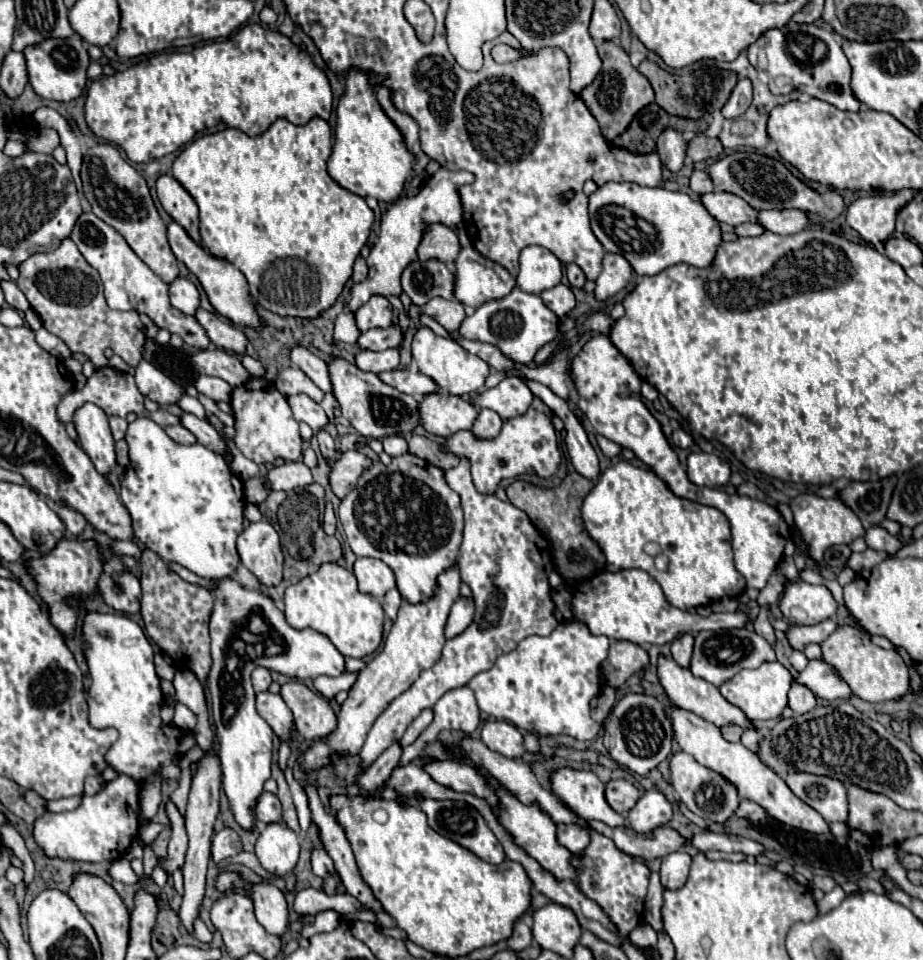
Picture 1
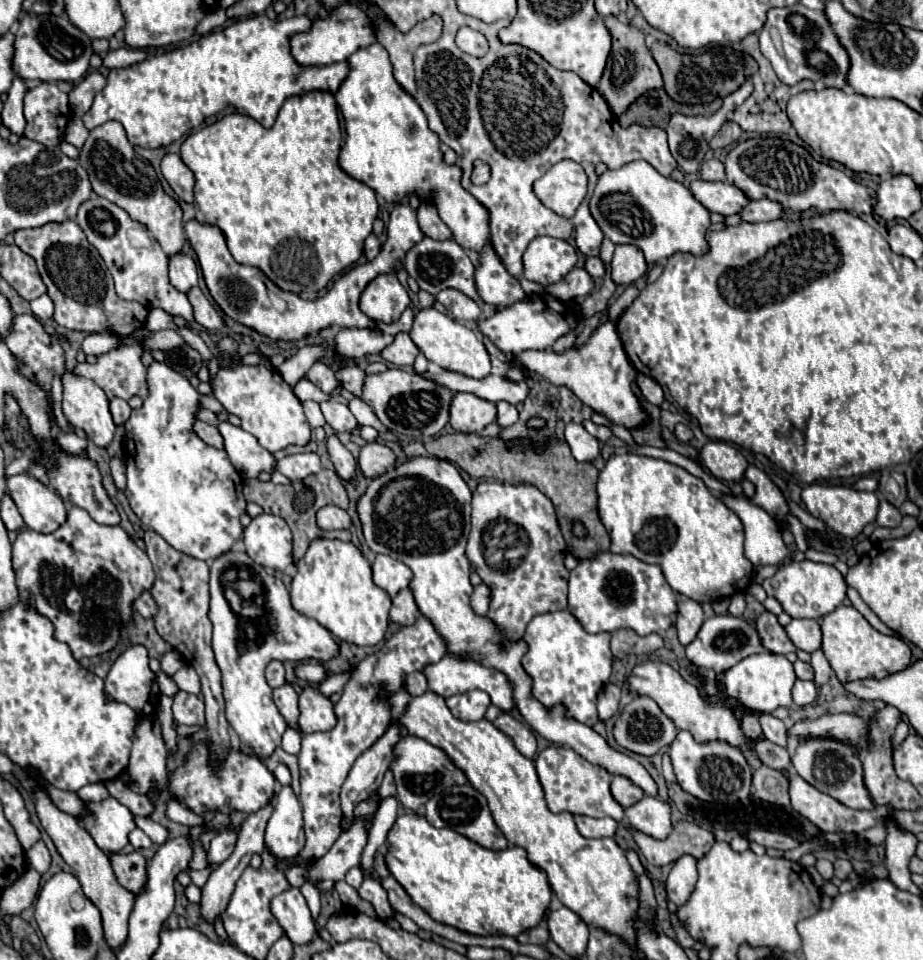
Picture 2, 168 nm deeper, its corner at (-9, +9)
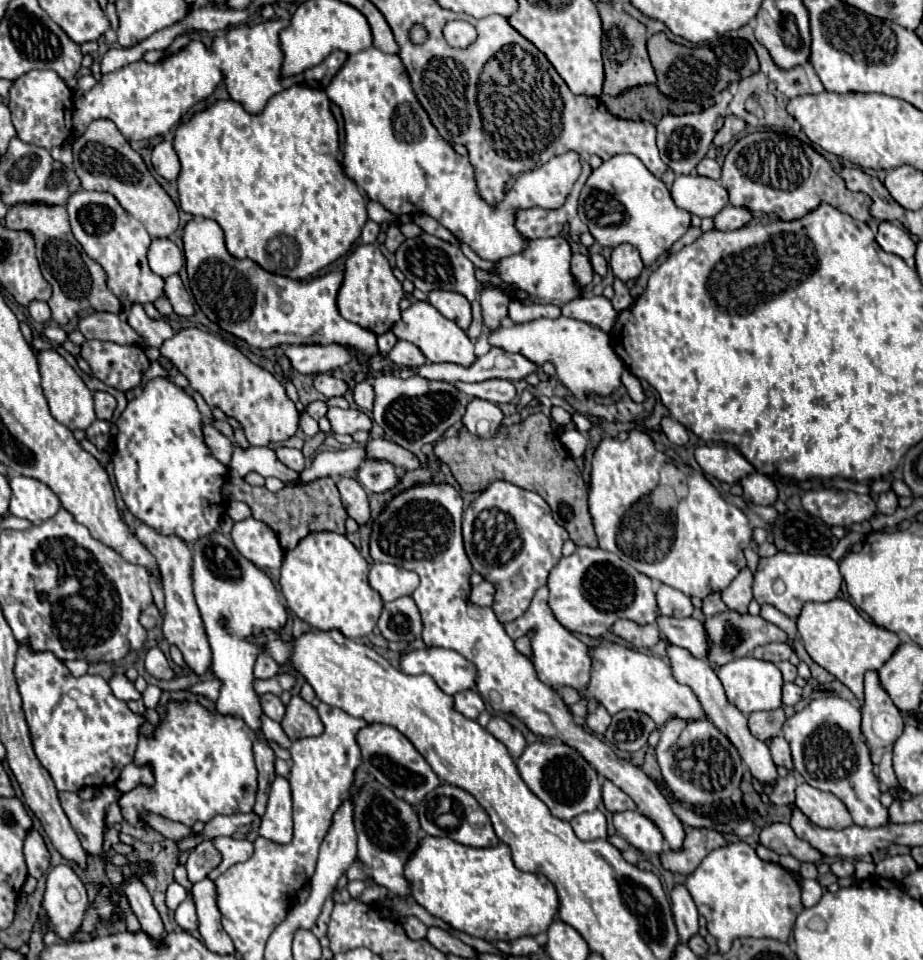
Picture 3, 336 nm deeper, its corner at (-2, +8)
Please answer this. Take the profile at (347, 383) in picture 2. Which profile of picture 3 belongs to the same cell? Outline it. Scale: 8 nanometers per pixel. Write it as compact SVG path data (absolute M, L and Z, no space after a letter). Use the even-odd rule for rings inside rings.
M362 381L352 391L354 391L354 401L358 403L358 407L362 407L366 411L372 411L372 405L374 405L374 389L372 389L372 385L368 381Z

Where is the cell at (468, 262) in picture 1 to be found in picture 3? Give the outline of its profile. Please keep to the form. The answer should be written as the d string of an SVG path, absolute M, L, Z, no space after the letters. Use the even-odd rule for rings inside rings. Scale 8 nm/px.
M492 287L492 289L482 289L480 293L480 305L482 305L482 317L484 317L484 325L492 331L498 329L502 319L508 317L508 295L504 295L500 289Z

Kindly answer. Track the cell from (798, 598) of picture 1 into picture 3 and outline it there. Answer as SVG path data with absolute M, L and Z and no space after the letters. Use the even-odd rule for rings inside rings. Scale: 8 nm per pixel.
M778 551L772 557L760 559L754 573L754 599L758 603L770 603L790 619L800 615L800 609L806 601L832 601L840 593L843 578L838 563L826 555L806 555L806 553L784 553ZM780 579L784 583L784 591L774 591L774 581Z

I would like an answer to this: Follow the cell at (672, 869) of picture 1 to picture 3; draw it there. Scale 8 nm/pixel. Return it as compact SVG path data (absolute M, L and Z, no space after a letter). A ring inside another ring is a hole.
M684 885L672 889L672 911L678 925L678 933L682 943L688 943L694 935L698 935L698 909Z

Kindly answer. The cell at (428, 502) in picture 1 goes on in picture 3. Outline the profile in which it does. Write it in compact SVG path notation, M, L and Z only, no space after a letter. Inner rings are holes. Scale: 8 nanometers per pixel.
M424 483L416 485L402 495L394 497L384 513L374 521L370 535L370 555L374 561L386 561L420 575L420 585L412 599L416 601L424 631L422 641L426 647L444 647L460 653L476 667L476 691L488 701L496 713L510 713L518 717L532 733L540 737L556 737L566 745L578 749L582 757L606 779L618 785L626 795L634 799L638 811L646 815L664 835L672 851L684 847L684 825L672 813L668 801L646 777L646 773L634 767L630 761L620 759L606 743L596 735L574 725L564 701L544 685L534 665L514 649L514 641L506 635L502 623L496 619L490 607L472 605L470 601L470 575L474 573L468 555L462 545L462 499L452 485Z

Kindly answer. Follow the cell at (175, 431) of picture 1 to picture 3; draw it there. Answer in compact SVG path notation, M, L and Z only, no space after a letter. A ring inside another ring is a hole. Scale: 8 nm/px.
M204 425L202 431L204 431L204 441L206 441L206 445L210 447L212 455L214 455L220 463L228 465L230 459L232 459L232 451L234 451L232 441L230 441L228 437L224 437L224 435L222 435L218 429L214 429L212 425Z

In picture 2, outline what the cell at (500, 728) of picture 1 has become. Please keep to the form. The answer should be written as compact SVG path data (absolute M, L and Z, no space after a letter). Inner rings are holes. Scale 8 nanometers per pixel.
M501 712L495 720L493 726L499 728L503 734L507 734L515 748L525 756L525 758L533 758L535 750L537 750L537 742L535 742L535 734L531 732L529 726L525 726L521 720L517 720L515 716L511 716L509 712Z

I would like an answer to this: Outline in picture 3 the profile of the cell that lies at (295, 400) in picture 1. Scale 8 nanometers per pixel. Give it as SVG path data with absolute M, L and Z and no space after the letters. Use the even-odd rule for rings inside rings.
M330 407L326 417L332 423L332 431L334 433L348 433L348 435L352 435L356 431L370 431L372 429L372 419L360 409Z

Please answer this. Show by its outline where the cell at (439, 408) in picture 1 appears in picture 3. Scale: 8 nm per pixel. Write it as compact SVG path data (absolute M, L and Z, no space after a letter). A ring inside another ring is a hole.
M472 399L466 407L466 415L464 415L462 423L466 425L466 429L470 433L478 435L478 423L488 421L490 429L488 429L488 435L484 435L484 439L490 439L502 427L502 419L504 419L504 413L496 403L490 403L490 401L484 401L484 399Z

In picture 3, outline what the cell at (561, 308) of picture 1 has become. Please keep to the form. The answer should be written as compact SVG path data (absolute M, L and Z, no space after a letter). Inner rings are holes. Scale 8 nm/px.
M582 253L572 255L572 273L574 273L578 285L588 287L592 283L592 275L594 275L592 265L590 265L590 257L582 255Z

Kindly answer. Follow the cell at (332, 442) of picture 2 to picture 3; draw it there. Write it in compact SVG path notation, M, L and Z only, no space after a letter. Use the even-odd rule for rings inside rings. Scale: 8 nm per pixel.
M344 477L338 481L338 491L342 495L342 503L344 503L348 515L358 525L366 525L370 521L370 503L368 503L366 491L350 477Z

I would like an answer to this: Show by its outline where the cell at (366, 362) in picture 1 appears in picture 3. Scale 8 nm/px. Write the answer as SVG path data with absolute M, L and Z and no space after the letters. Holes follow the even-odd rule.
M398 341L396 347L388 353L388 359L398 367L418 367L426 363L426 357L422 355L422 351L408 341Z

